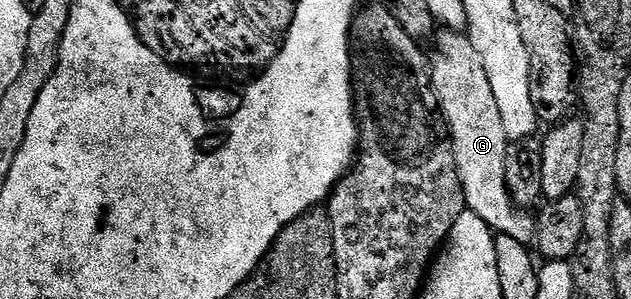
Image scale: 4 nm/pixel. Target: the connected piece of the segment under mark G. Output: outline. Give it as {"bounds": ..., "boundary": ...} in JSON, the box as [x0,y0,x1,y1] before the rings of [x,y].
{"bounds":[430,29,536,244],"boundary":[[[449,29],[440,32],[441,35],[437,34],[434,39],[440,55],[431,56],[430,78],[439,114],[452,141],[456,172],[464,190],[467,210],[478,213],[496,235],[531,244],[536,238],[536,221],[527,210],[520,210],[512,203],[508,192],[505,160],[510,127],[502,121],[502,113],[498,113],[498,101],[494,101],[494,89],[490,89],[490,77],[486,77],[482,57],[478,57],[467,34]]]}

